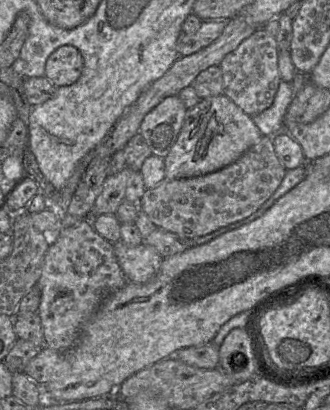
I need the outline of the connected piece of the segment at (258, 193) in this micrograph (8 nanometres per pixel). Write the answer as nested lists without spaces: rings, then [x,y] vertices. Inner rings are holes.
[[[262,136],[259,142],[223,169],[193,178],[165,178],[156,187],[146,189],[138,206],[157,228],[184,238],[198,238],[249,217],[275,192],[285,173],[275,154],[272,137]]]

